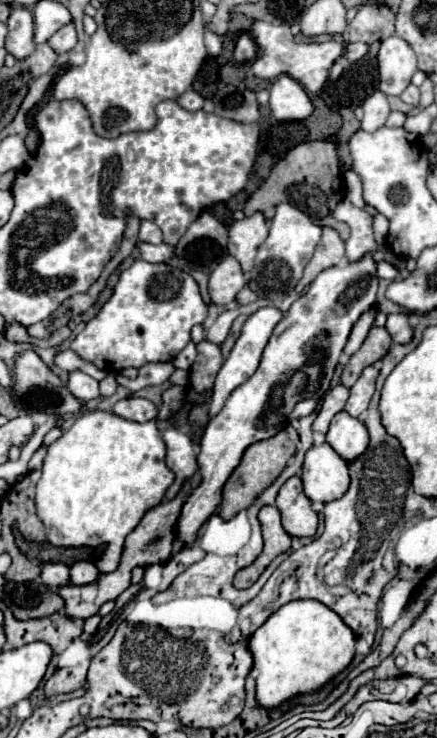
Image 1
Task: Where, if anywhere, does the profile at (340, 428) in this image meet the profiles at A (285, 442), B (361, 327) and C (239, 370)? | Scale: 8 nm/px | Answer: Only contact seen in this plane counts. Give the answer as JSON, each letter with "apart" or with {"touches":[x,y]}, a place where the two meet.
{"A":"apart","B":"apart","C":"apart"}

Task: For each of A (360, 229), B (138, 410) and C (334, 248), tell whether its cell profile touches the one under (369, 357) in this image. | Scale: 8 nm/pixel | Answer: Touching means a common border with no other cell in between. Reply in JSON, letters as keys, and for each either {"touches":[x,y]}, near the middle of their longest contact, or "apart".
{"A":"apart","B":"apart","C":"apart"}

